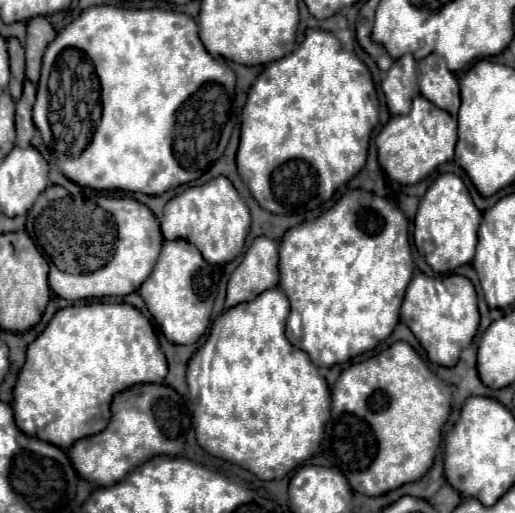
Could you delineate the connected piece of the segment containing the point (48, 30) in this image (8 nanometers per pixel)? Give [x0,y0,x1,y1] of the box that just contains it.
[26,17,56,83]

